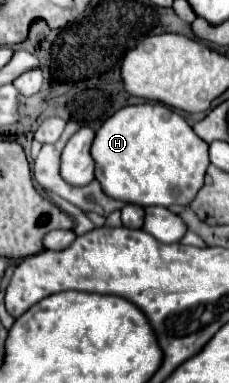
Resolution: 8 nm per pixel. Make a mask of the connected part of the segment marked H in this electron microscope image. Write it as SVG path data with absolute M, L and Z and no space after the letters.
M136 104L120 108L116 114L104 120L104 124L96 130L90 154L96 162L96 180L102 186L102 192L114 200L138 206L186 206L194 200L196 192L204 184L204 174L210 164L208 160L208 144L194 134L194 130L186 124L186 120L176 114L172 108L164 104Z

